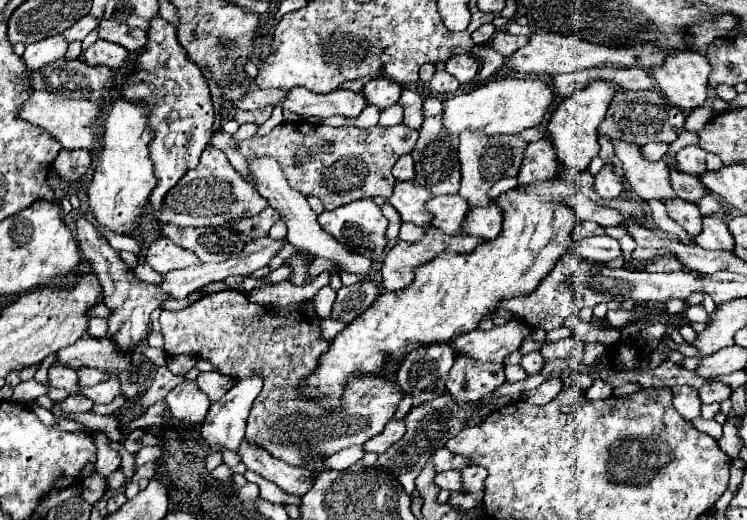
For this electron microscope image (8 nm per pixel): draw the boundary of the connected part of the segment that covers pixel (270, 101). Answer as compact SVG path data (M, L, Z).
M254 89L254 91L244 93L242 99L238 99L238 109L254 111L254 109L260 109L260 107L266 107L266 105L276 107L282 97L284 97L282 89Z

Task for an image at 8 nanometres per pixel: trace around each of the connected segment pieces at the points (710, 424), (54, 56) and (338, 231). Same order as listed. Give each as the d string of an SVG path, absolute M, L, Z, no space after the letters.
M698 419L694 421L694 425L698 425L698 431L708 433L716 441L722 437L722 425L716 419Z
M56 35L56 37L48 37L44 41L38 43L30 43L26 45L26 51L22 55L22 61L30 67L30 69L40 69L52 61L58 61L64 53L66 53L68 43Z
M364 199L364 201L354 201L352 205L344 205L340 209L332 209L332 211L324 211L318 215L318 223L322 229L326 229L332 237L336 237L338 241L342 241L344 245L348 245L348 249L358 251L368 255L372 261L378 261L384 257L384 249L386 249L386 227L388 227L388 219L382 215L382 209L372 201L372 199Z

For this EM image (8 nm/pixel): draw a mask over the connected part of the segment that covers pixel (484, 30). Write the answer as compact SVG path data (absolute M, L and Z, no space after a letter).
M486 23L486 25L480 25L474 33L472 33L472 39L474 39L474 43L488 43L490 39L492 39L492 35L494 35L494 25L492 23Z

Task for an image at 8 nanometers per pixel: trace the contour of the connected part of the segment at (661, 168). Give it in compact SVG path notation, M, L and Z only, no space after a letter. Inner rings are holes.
M614 141L614 151L616 157L624 163L624 179L632 185L632 191L642 201L668 201L676 197L670 183L670 171L664 161L646 163L638 145L622 141Z

